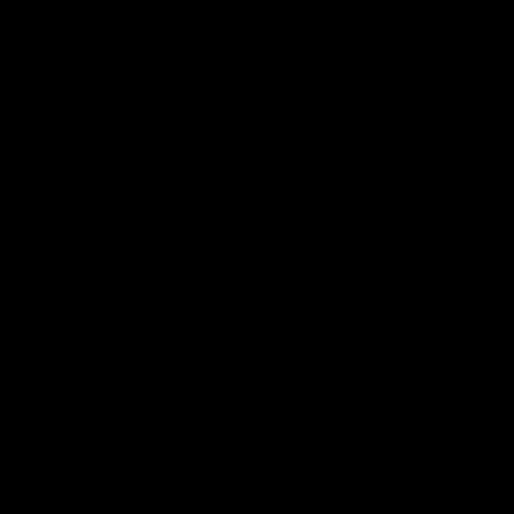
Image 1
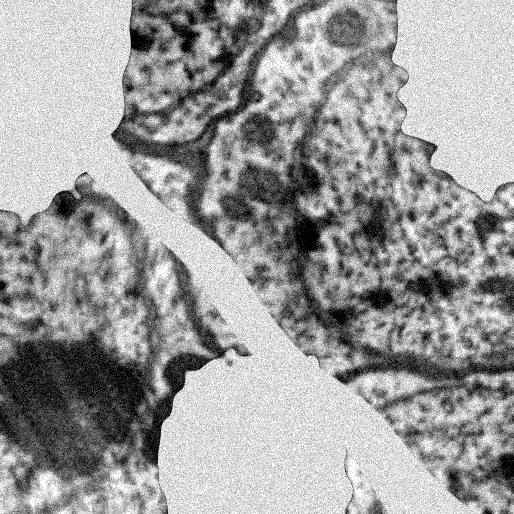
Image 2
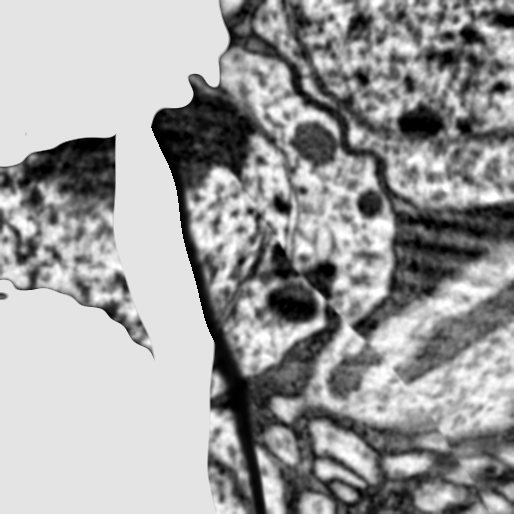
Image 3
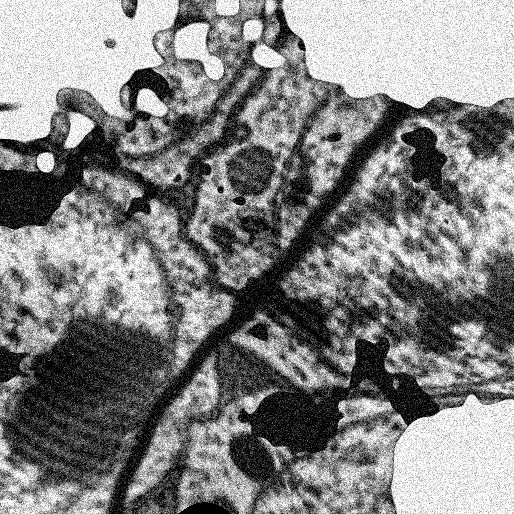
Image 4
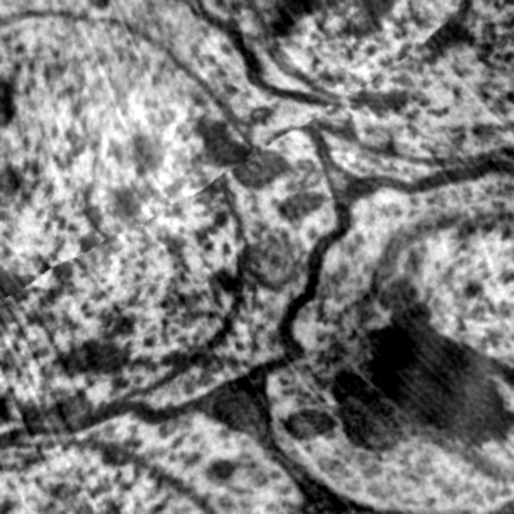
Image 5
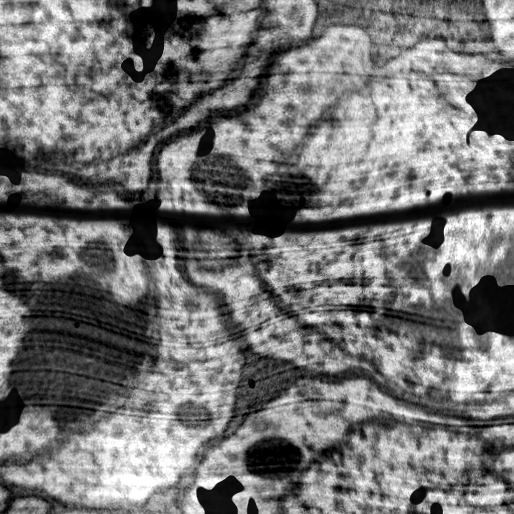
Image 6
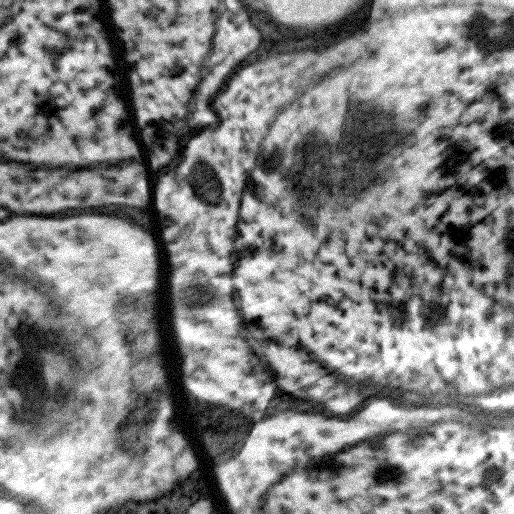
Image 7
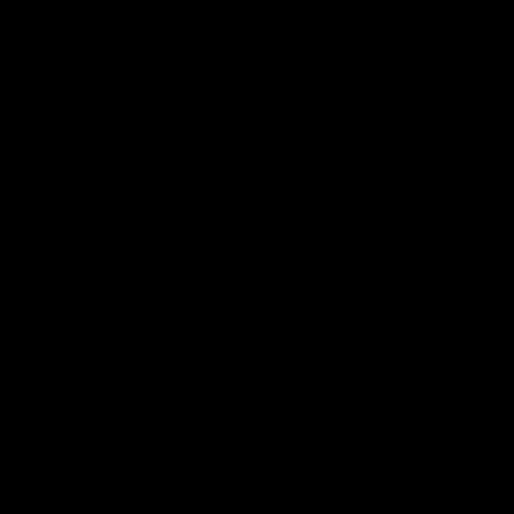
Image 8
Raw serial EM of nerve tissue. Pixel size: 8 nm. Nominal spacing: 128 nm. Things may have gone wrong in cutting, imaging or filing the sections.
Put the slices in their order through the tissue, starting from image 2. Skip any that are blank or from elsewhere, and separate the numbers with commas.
2, 4, 6, 5, 7, 3

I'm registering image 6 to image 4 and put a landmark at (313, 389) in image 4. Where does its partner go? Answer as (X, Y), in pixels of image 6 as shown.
(336, 370)

